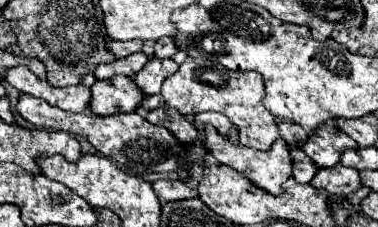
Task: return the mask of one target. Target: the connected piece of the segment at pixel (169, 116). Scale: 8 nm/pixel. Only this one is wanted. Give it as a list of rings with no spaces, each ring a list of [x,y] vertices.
[[[169,106],[151,110],[147,114],[147,120],[151,124],[165,126],[179,142],[183,142],[183,146],[191,146],[197,142],[197,128],[193,126],[193,122],[189,122],[183,114],[179,114],[177,110],[171,110]]]

